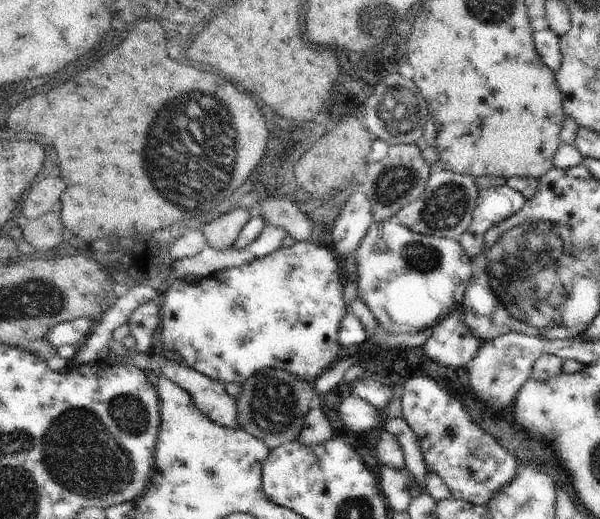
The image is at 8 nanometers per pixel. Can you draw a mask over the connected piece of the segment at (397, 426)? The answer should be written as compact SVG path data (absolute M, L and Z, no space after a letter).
M385 417L385 427L383 431L391 433L393 437L397 437L399 447L403 449L403 459L405 459L405 469L411 475L411 481L417 483L419 487L423 487L423 481L427 477L427 465L425 459L421 455L419 449L419 441L415 437L415 433L411 431L411 427L407 425L407 421L403 419L387 419Z

